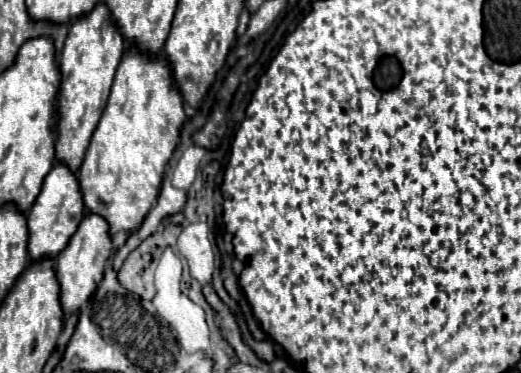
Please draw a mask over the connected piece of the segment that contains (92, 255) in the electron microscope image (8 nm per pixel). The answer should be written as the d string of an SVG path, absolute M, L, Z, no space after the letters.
M85 215L67 249L55 259L55 273L61 287L61 309L63 319L69 319L79 313L81 305L91 299L97 285L103 279L103 265L111 253L111 239L107 233L107 223L99 215Z

